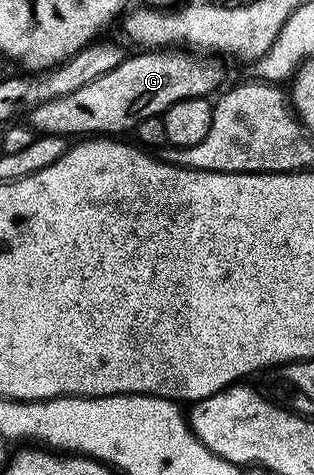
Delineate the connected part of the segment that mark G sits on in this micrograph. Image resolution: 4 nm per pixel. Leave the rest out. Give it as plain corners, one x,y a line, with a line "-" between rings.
156,48
151,52
136,52
133,56
125,57
110,72
98,76
98,80
90,80
78,92
70,92
61,98
50,100
38,108
34,108
30,115
30,125
40,134
80,134
76,136
120,136
123,130
135,131
142,120
163,115
178,100
187,98
203,98
211,95
211,90
220,82
220,70
212,62
203,62
195,53
183,54
180,48

